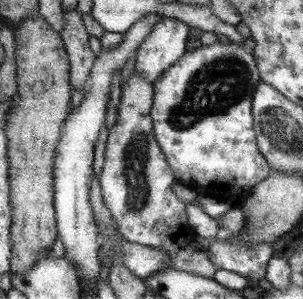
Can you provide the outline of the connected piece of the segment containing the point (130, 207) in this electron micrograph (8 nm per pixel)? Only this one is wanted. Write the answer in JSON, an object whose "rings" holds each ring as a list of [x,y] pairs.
{"rings":[[[135,71],[122,81],[121,102],[118,105],[118,115],[110,129],[106,143],[105,166],[101,174],[102,196],[106,208],[111,212],[117,230],[125,235],[128,241],[144,246],[159,248],[169,254],[167,266],[176,270],[185,270],[202,278],[212,278],[217,269],[211,263],[206,248],[198,250],[192,242],[192,228],[188,222],[188,204],[182,202],[172,184],[177,181],[174,170],[168,165],[166,154],[155,135],[152,109],[155,104],[156,86],[152,80],[146,80]]]}

